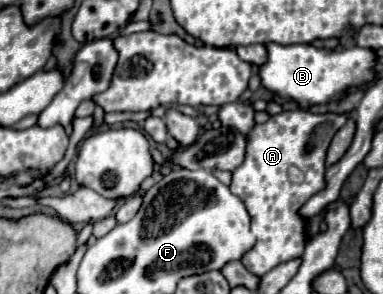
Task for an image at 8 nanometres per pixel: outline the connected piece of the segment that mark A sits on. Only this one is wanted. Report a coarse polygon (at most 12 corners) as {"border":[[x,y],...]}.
{"border":[[294,110],[256,124],[230,190],[252,218],[256,276],[298,258],[298,208],[324,188],[352,118]]}

